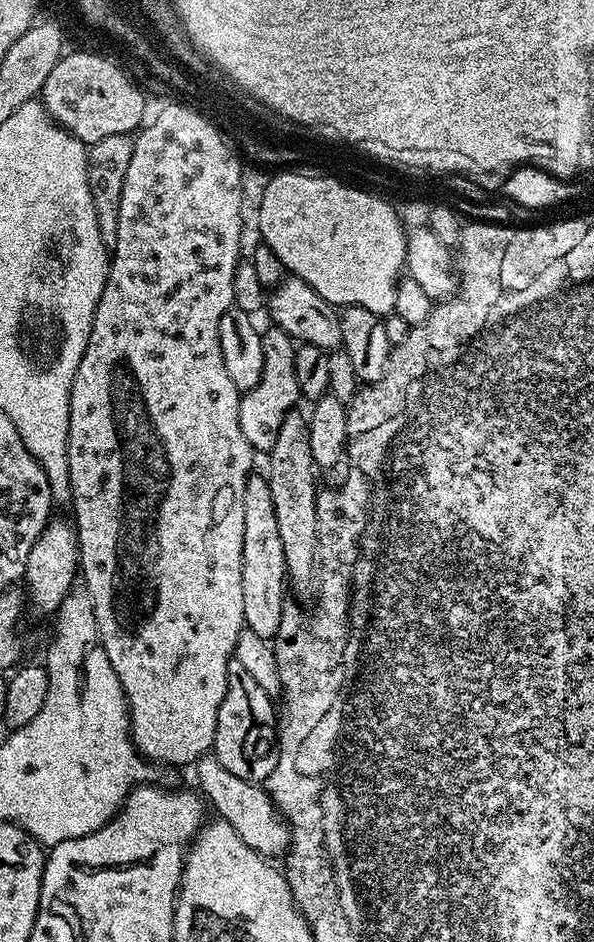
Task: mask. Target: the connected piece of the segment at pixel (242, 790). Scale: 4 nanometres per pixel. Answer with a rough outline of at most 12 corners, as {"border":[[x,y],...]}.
{"border":[[215,754],[194,771],[203,799],[259,856],[283,857],[289,824],[259,783]]}

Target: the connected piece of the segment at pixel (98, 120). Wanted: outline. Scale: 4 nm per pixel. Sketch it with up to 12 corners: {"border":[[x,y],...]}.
{"border":[[96,52],[62,55],[42,91],[85,146],[135,133],[145,93]]}

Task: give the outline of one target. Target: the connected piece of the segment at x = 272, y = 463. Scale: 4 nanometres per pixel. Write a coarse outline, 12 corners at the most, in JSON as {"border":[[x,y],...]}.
{"border":[[289,412],[267,453],[284,571],[317,579],[316,474],[308,421]]}

